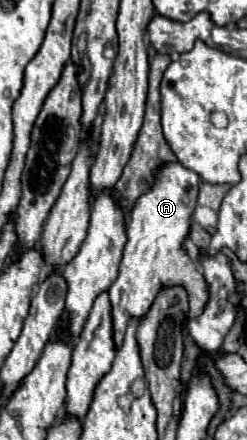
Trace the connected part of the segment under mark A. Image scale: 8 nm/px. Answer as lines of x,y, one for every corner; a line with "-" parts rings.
177,162
163,166
153,188
135,202
127,220
127,242
119,266
119,276
109,290
115,350
119,350
123,344
127,322
131,318
141,320
151,310
155,296
161,290
179,284
187,288
191,314
199,312
199,306
203,306
203,298
207,298
207,294
203,294
203,282
199,282
199,266
191,262
189,254
181,246
191,226
191,214
197,206
197,196
199,176

